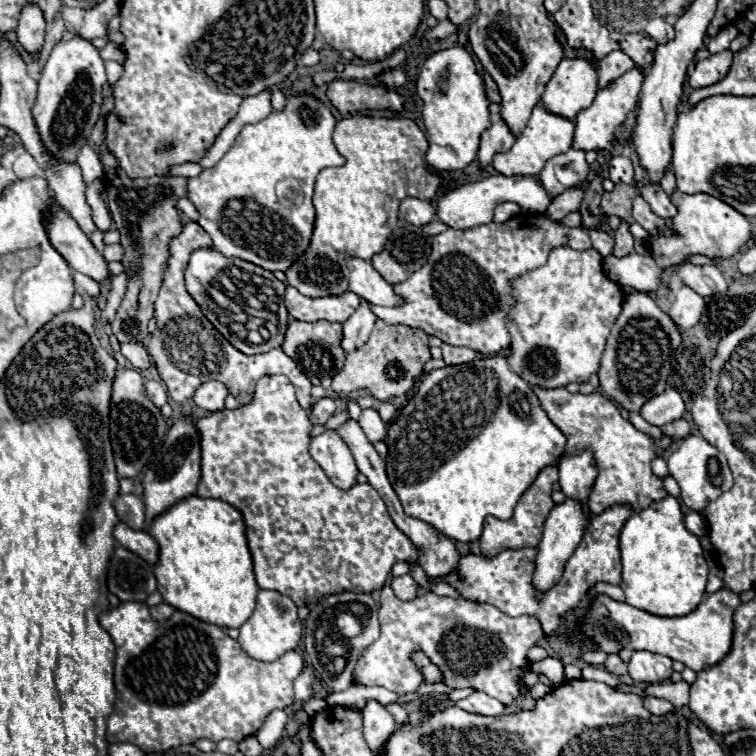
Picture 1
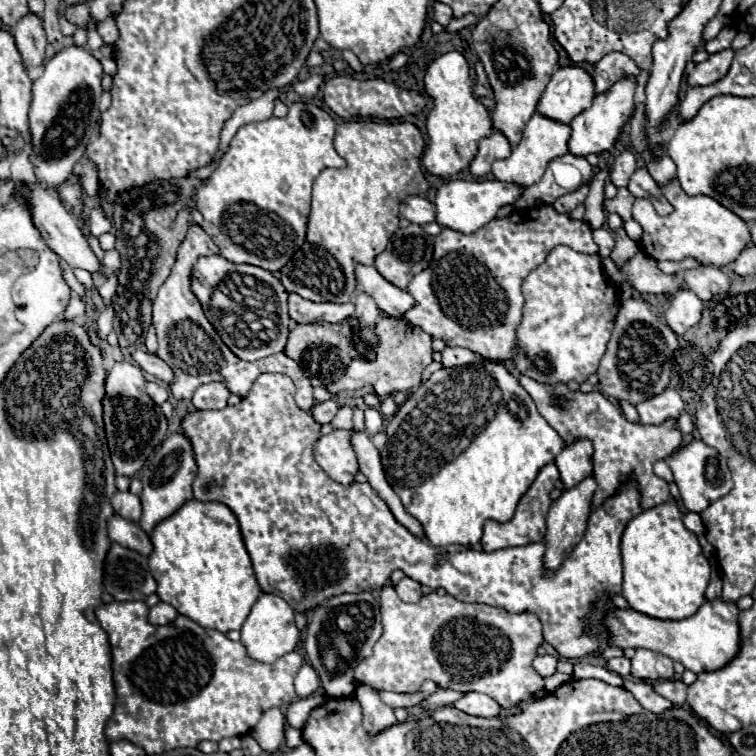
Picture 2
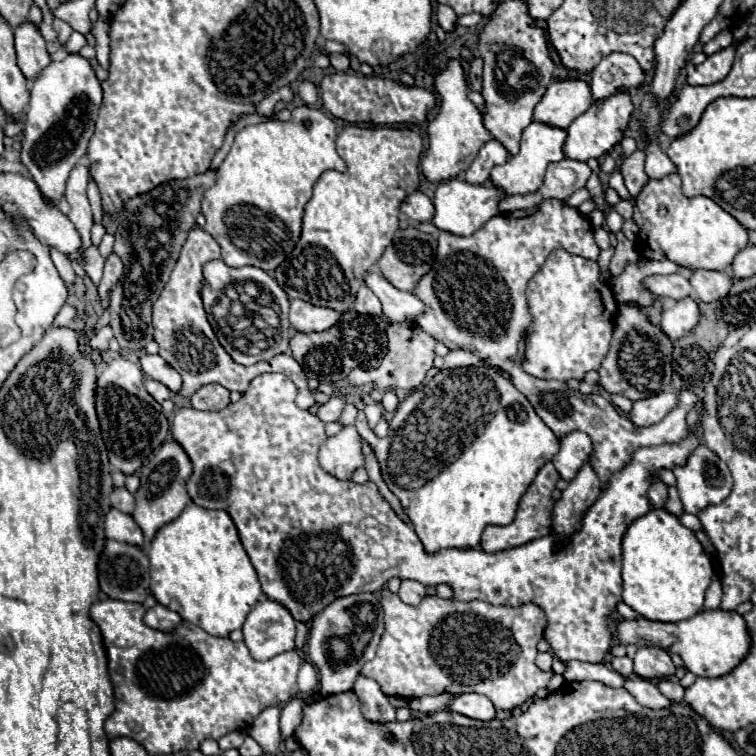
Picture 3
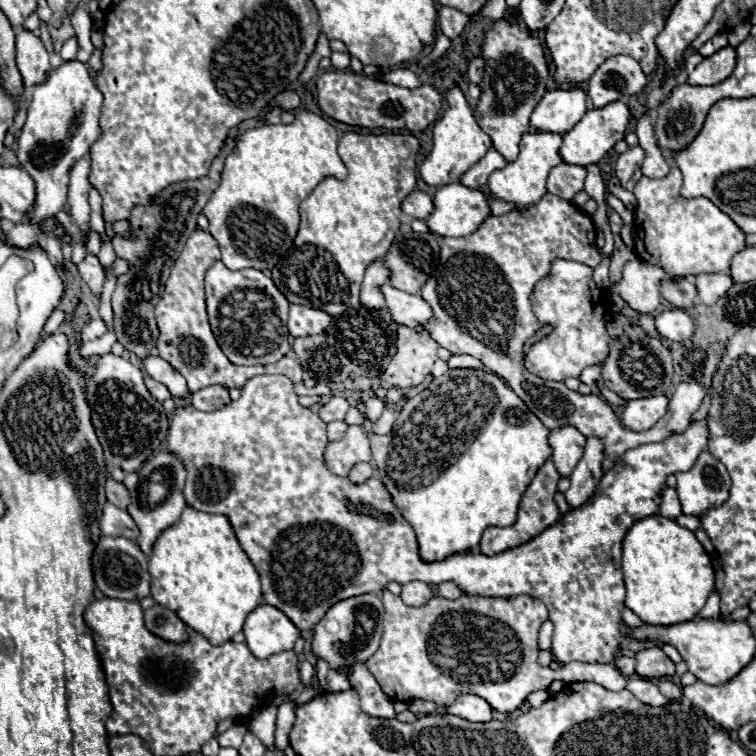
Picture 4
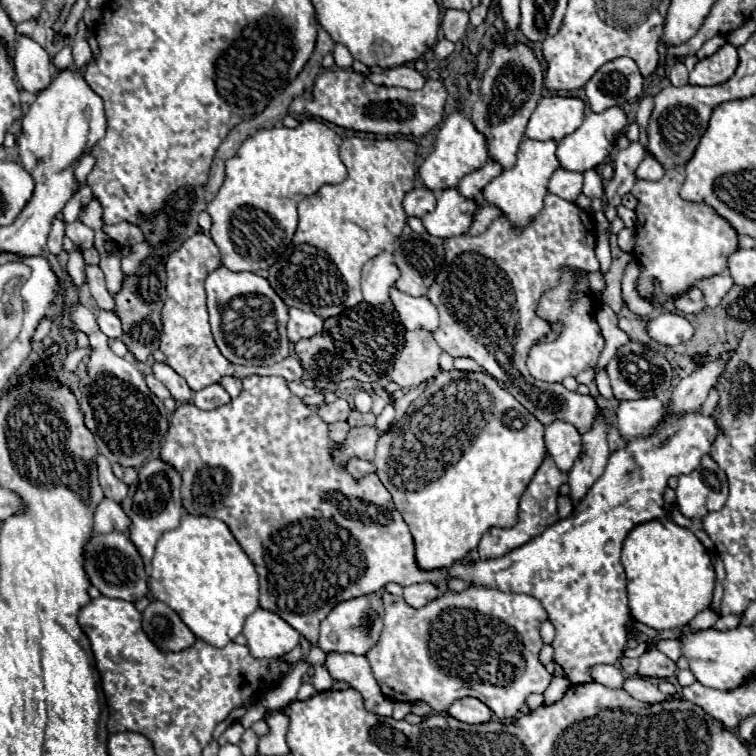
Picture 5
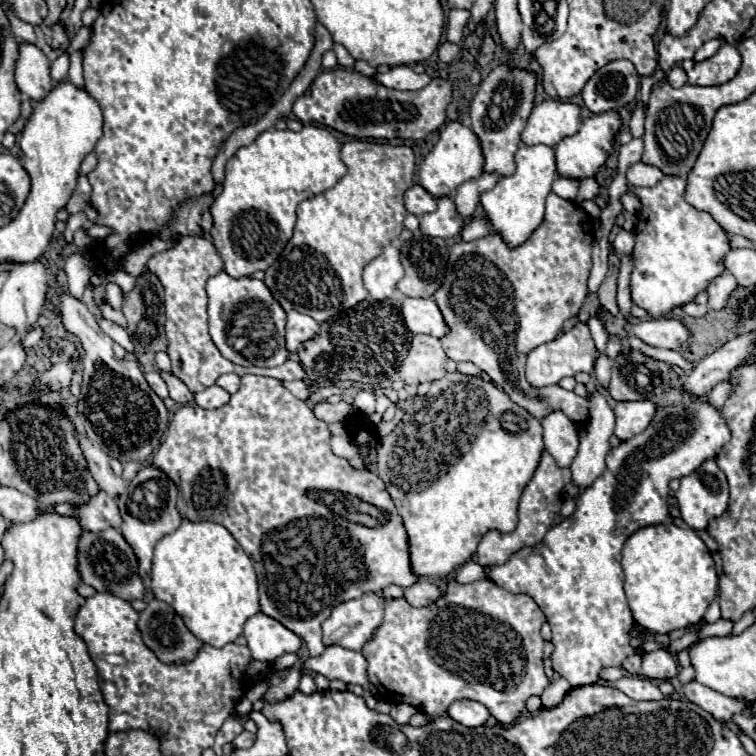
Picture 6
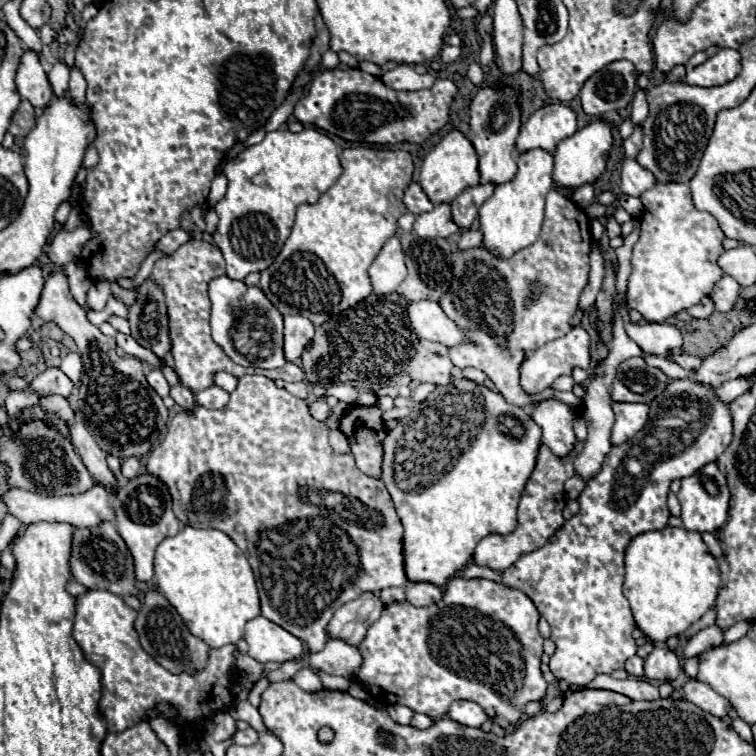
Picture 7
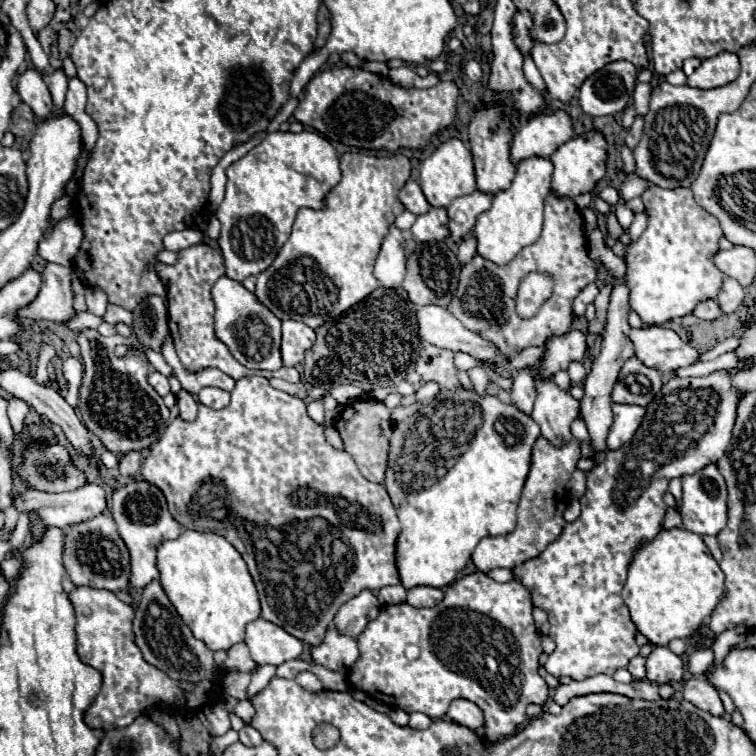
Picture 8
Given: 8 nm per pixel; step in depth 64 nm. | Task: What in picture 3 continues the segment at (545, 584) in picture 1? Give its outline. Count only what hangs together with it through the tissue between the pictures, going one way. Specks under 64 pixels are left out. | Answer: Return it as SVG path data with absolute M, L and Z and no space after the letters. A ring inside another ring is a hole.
M590 460L578 470L576 478L570 480L568 488L562 492L562 498L554 504L552 514L552 532L558 536L570 536L580 524L580 516L594 504L596 496L600 496L600 480L594 472Z

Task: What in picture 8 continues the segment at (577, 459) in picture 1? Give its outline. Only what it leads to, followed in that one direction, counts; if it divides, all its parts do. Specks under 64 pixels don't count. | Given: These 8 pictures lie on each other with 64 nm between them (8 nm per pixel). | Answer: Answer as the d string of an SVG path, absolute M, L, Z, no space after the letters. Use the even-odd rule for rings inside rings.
M550 378L536 380L536 402L532 418L538 422L542 436L560 446L572 438L570 424L580 412L580 402L568 390L562 390Z

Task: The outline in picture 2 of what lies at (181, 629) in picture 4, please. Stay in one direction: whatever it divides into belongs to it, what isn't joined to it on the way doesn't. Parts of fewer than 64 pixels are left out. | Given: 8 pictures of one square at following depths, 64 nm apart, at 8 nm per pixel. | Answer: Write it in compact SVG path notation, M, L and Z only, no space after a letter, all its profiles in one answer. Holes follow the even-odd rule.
M158 602L150 614L148 614L148 622L154 624L154 626L166 626L170 622L174 622L178 616L178 612L170 606L170 604L164 604L164 602Z

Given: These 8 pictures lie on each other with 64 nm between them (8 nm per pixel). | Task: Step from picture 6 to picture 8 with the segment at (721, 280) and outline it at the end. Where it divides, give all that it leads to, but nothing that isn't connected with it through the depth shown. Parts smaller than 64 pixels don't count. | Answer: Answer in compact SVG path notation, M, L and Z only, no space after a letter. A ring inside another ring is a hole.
M724 278L722 290L720 290L716 302L720 304L722 312L732 314L732 312L744 302L744 288L742 288L736 280L732 280L732 278Z

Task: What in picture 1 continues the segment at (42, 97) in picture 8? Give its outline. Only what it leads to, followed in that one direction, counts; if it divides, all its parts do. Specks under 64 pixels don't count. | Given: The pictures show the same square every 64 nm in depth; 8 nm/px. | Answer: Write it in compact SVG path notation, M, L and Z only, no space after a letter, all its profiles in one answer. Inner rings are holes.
M26 4L20 20L18 20L18 28L16 28L16 36L20 46L28 52L28 54L38 54L44 46L44 16L42 10L34 4Z

